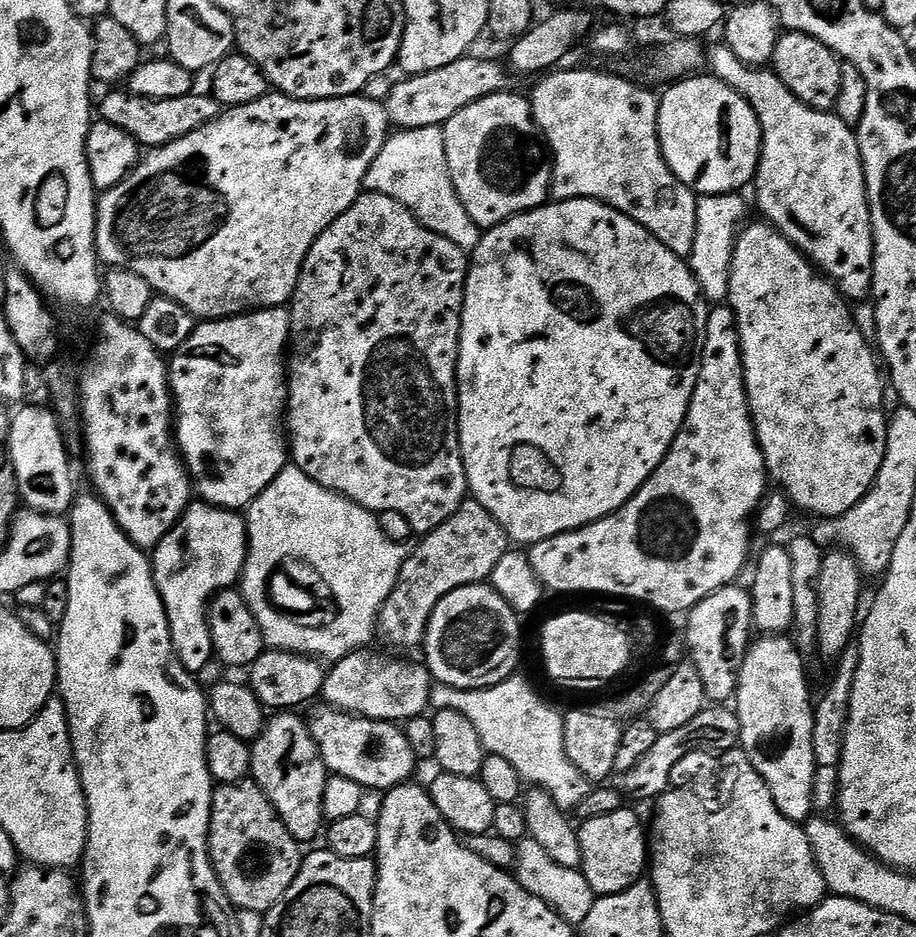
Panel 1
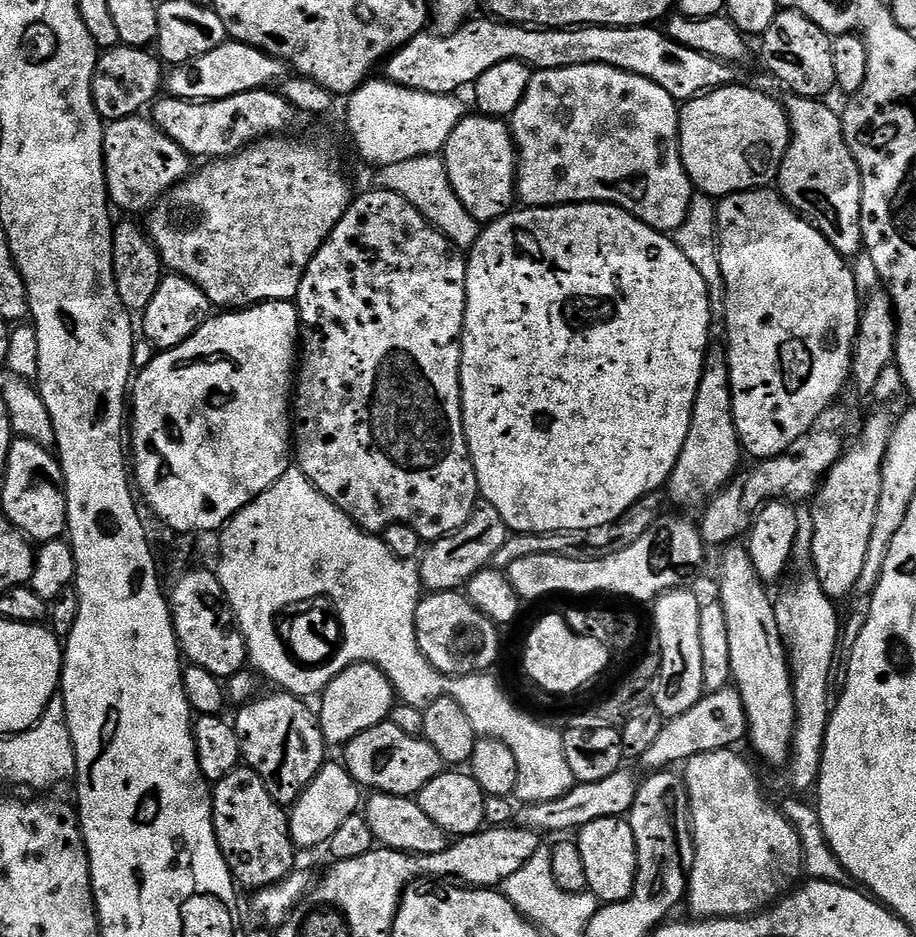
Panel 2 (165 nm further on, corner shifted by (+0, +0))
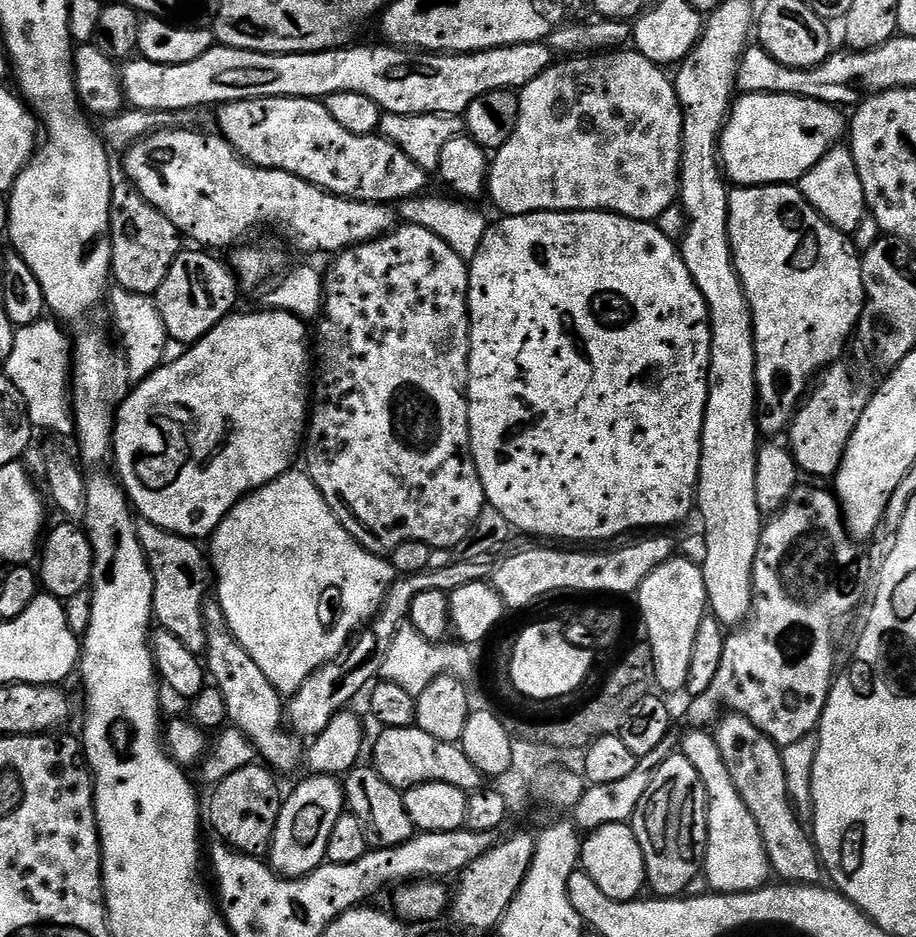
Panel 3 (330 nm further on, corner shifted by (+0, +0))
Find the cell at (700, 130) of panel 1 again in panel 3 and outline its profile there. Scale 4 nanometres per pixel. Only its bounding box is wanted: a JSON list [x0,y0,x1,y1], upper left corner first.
[719,92,846,186]

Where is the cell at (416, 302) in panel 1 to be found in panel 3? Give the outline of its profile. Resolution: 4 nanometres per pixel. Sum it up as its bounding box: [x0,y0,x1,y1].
[302,223,486,557]

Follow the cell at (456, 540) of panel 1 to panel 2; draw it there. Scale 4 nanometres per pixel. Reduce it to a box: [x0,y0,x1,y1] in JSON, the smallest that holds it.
[418,502,510,593]

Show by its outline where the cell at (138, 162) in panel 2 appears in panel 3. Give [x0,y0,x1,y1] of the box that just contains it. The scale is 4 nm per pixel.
[122,126,398,254]

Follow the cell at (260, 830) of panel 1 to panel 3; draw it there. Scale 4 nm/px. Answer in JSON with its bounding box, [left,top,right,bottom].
[206,762,282,857]

